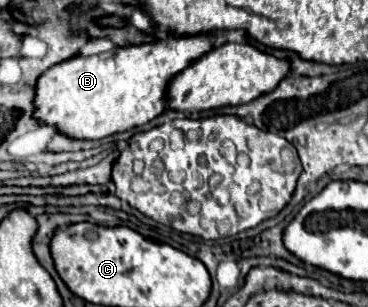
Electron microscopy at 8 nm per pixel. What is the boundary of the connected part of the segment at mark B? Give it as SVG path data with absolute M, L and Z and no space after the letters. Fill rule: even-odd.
M161 34L151 44L115 48L89 58L59 62L37 78L33 118L43 126L55 126L59 134L71 140L101 140L143 126L163 112L169 80L193 60L207 54L213 42L215 34Z

